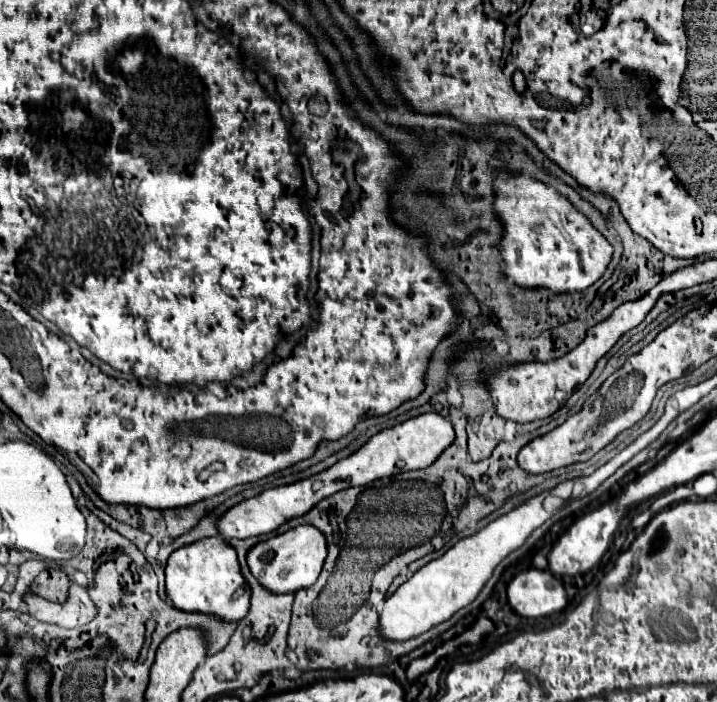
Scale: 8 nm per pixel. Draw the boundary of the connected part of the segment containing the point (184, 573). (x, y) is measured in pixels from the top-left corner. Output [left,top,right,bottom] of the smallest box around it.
[165,537,249,623]

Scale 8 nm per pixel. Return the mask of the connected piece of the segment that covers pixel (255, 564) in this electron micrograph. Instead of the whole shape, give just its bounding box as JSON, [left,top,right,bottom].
[247,525,327,595]

